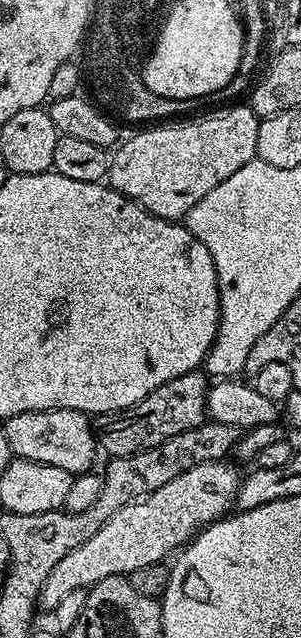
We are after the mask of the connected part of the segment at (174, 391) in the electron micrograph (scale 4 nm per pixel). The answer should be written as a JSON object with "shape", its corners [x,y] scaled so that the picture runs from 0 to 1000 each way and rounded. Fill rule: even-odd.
{"shape":[[[681,583],[615,585],[585,594],[558,594],[518,613],[505,613],[465,632],[405,641],[395,647],[346,647],[319,660],[319,690],[329,705],[355,718],[422,716],[482,704],[545,694],[545,688],[571,688],[571,682],[598,682],[611,676],[638,676],[638,669],[688,658],[684,618],[691,591]]]}

